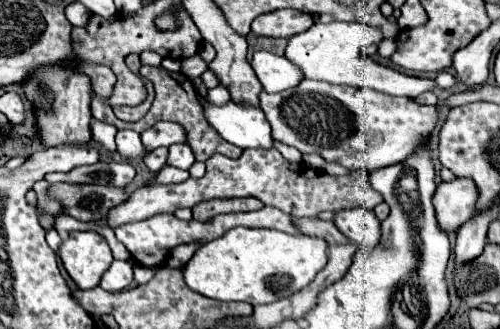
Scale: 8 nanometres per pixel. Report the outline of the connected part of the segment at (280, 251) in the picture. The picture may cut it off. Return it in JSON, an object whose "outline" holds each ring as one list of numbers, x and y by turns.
{"outline":[[236,227,226,235,202,245,182,267,184,283,204,297,218,301,246,301,250,305,274,303,306,287,328,261,322,239,288,235,276,229]]}

